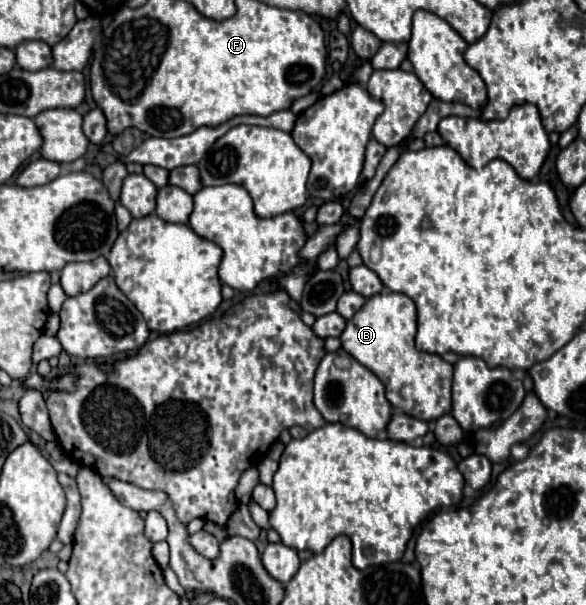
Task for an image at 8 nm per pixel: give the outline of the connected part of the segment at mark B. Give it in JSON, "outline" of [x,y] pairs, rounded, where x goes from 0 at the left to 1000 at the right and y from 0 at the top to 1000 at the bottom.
{"outline":[[[648,483],[638,486],[625,496],[625,502],[594,529],[580,562],[584,575],[608,592],[618,605],[635,612],[648,631],[659,641],[659,658],[669,668],[669,674],[686,678],[689,684],[713,691],[713,694],[744,694],[758,684],[768,684],[768,641],[771,641],[771,618],[775,605],[754,595],[747,585],[730,585],[730,582],[713,582],[706,572],[706,555],[710,555],[710,506],[693,486],[676,486],[676,483]]]}

